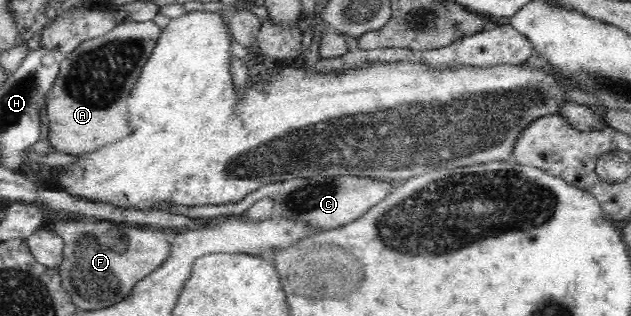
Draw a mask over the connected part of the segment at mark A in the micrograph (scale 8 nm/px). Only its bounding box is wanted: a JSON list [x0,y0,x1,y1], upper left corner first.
[46,20,161,155]

